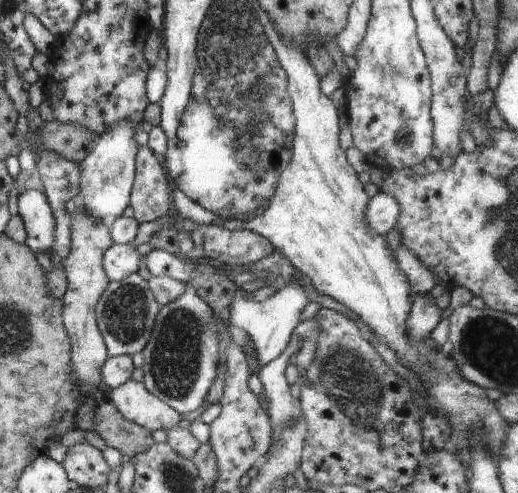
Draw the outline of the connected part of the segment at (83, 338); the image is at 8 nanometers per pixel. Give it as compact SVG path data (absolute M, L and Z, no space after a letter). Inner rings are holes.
M85 209L80 212L77 210L77 213L72 214L71 249L69 255L61 261L68 279L68 286L60 300L65 302L63 321L70 335L74 375L79 377L79 385L87 387L87 395L91 398L101 384L103 364L111 356L106 348L105 338L98 328L97 305L102 299L103 292L109 287L110 278L107 277L103 259L113 245L110 220L97 221Z

